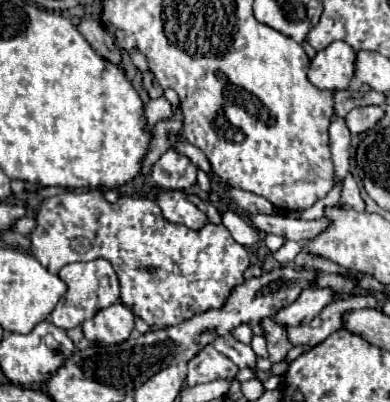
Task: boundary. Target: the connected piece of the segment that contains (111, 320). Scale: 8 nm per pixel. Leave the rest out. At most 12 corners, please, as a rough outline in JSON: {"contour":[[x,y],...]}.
{"contour":[[122,302],[82,324],[90,342],[120,344],[134,328]]}

